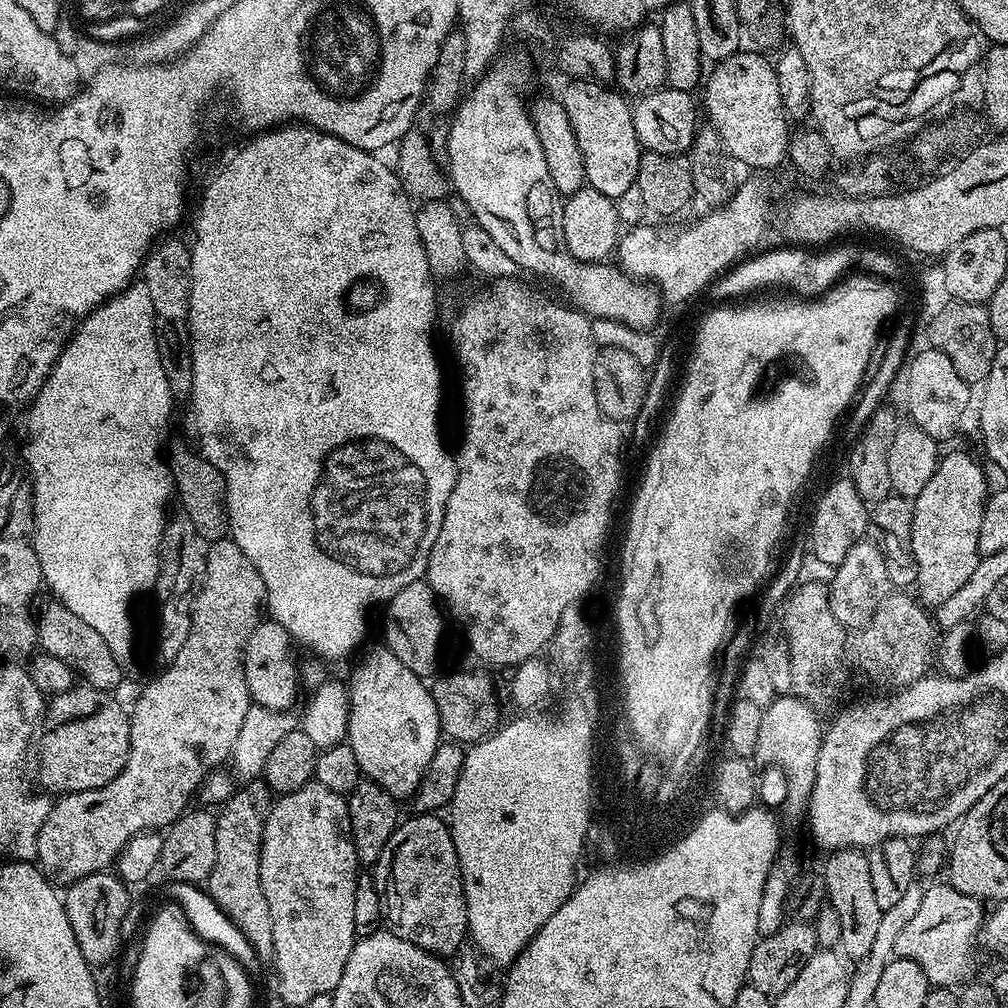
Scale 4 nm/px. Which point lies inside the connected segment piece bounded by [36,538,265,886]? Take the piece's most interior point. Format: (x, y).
(184, 724)

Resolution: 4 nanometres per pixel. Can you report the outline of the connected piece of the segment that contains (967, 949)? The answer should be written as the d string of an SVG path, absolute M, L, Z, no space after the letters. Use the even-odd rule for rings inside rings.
M947 882L933 888L925 887L914 918L903 927L894 944L895 955L902 960L918 962L929 985L949 990L963 985L972 972L972 947L977 946L980 929L984 927L984 908L981 901L954 890Z

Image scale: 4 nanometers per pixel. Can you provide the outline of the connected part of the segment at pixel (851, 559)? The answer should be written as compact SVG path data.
M862 538L850 550L846 550L846 558L835 565L836 573L828 584L828 601L830 610L834 610L834 618L846 630L859 630L872 623L874 614L888 595L893 591L890 574L886 571L886 558L882 558L879 546L871 539Z

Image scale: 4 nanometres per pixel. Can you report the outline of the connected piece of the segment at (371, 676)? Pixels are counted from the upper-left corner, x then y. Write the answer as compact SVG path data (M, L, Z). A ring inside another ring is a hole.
M387 646L379 647L370 649L357 662L352 677L347 677L348 701L352 705L346 743L354 750L354 758L358 758L360 771L367 779L378 782L378 786L385 788L394 797L410 798L422 782L442 742L438 706L435 705L429 685L421 677L416 676L414 670L402 666L402 662L394 658L394 654Z

